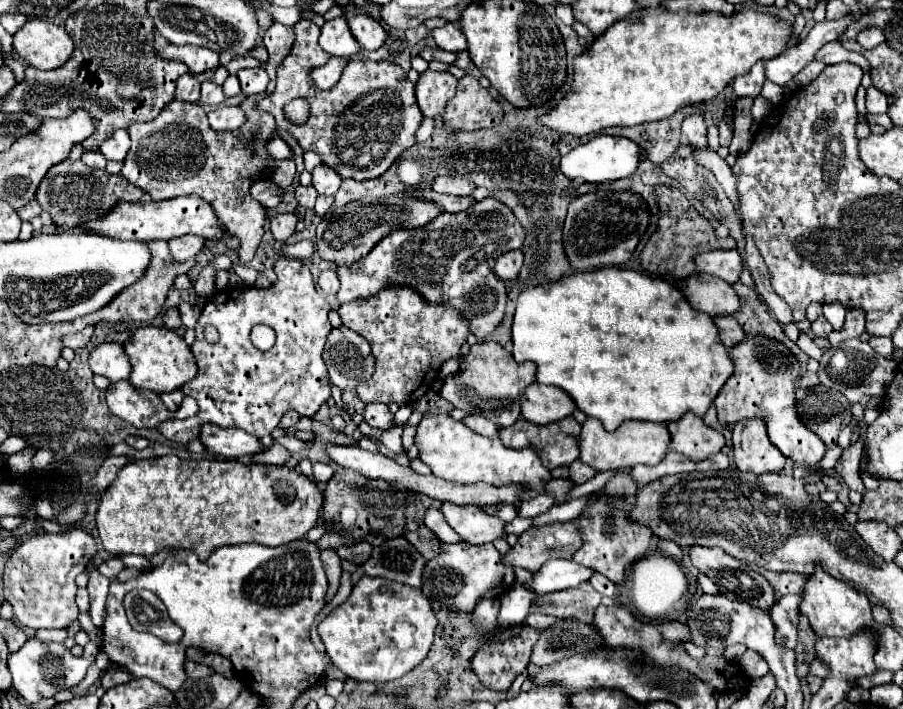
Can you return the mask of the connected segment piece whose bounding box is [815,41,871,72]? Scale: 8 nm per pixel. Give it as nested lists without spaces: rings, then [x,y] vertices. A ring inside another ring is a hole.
[[[839,41],[825,43],[825,45],[815,53],[815,59],[823,61],[825,65],[835,65],[835,63],[841,63],[841,61],[849,61],[861,65],[862,69],[865,69],[865,72],[870,72],[871,70],[869,62],[861,57],[861,53],[847,51]]]

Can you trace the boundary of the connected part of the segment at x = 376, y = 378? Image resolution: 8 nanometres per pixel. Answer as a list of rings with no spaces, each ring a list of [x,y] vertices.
[[[389,285],[371,297],[345,303],[339,307],[339,315],[343,319],[343,325],[347,325],[351,331],[363,335],[369,341],[371,353],[375,357],[373,375],[369,377],[369,381],[357,385],[357,393],[363,403],[397,403],[399,407],[415,403],[433,387],[441,363],[459,355],[459,349],[469,335],[469,321],[461,315],[459,309],[443,303],[429,305],[419,291],[407,285]]]

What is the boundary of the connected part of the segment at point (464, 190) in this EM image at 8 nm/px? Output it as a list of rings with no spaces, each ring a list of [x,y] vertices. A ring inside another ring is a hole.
[[[437,177],[433,181],[433,191],[443,195],[471,195],[475,191],[475,183],[463,177]]]

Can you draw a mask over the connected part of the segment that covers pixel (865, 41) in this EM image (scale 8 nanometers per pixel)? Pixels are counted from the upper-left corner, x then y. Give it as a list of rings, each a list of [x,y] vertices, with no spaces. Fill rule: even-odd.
[[[869,27],[869,29],[863,29],[859,35],[857,35],[857,43],[863,47],[863,49],[873,49],[877,45],[881,45],[885,41],[885,35],[881,29],[877,27]]]

